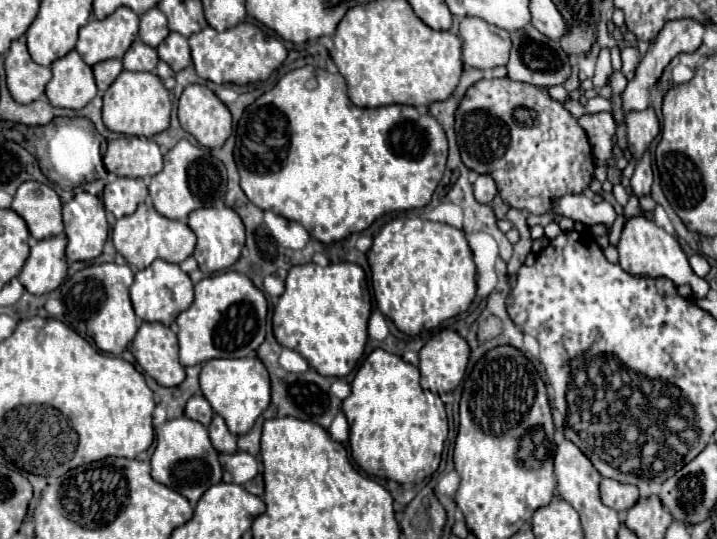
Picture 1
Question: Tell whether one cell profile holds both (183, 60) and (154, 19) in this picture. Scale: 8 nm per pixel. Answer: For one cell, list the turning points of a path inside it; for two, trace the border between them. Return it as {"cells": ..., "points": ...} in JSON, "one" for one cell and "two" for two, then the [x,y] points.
{"cells":"two","points":[[157,49],[159,47],[159,44],[161,44],[161,42],[163,42],[163,40],[167,38],[170,32]]}

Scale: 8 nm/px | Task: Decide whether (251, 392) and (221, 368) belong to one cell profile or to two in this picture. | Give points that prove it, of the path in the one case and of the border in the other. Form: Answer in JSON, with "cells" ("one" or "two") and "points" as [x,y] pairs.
{"cells":"one","points":[[238,378],[228,372]]}

